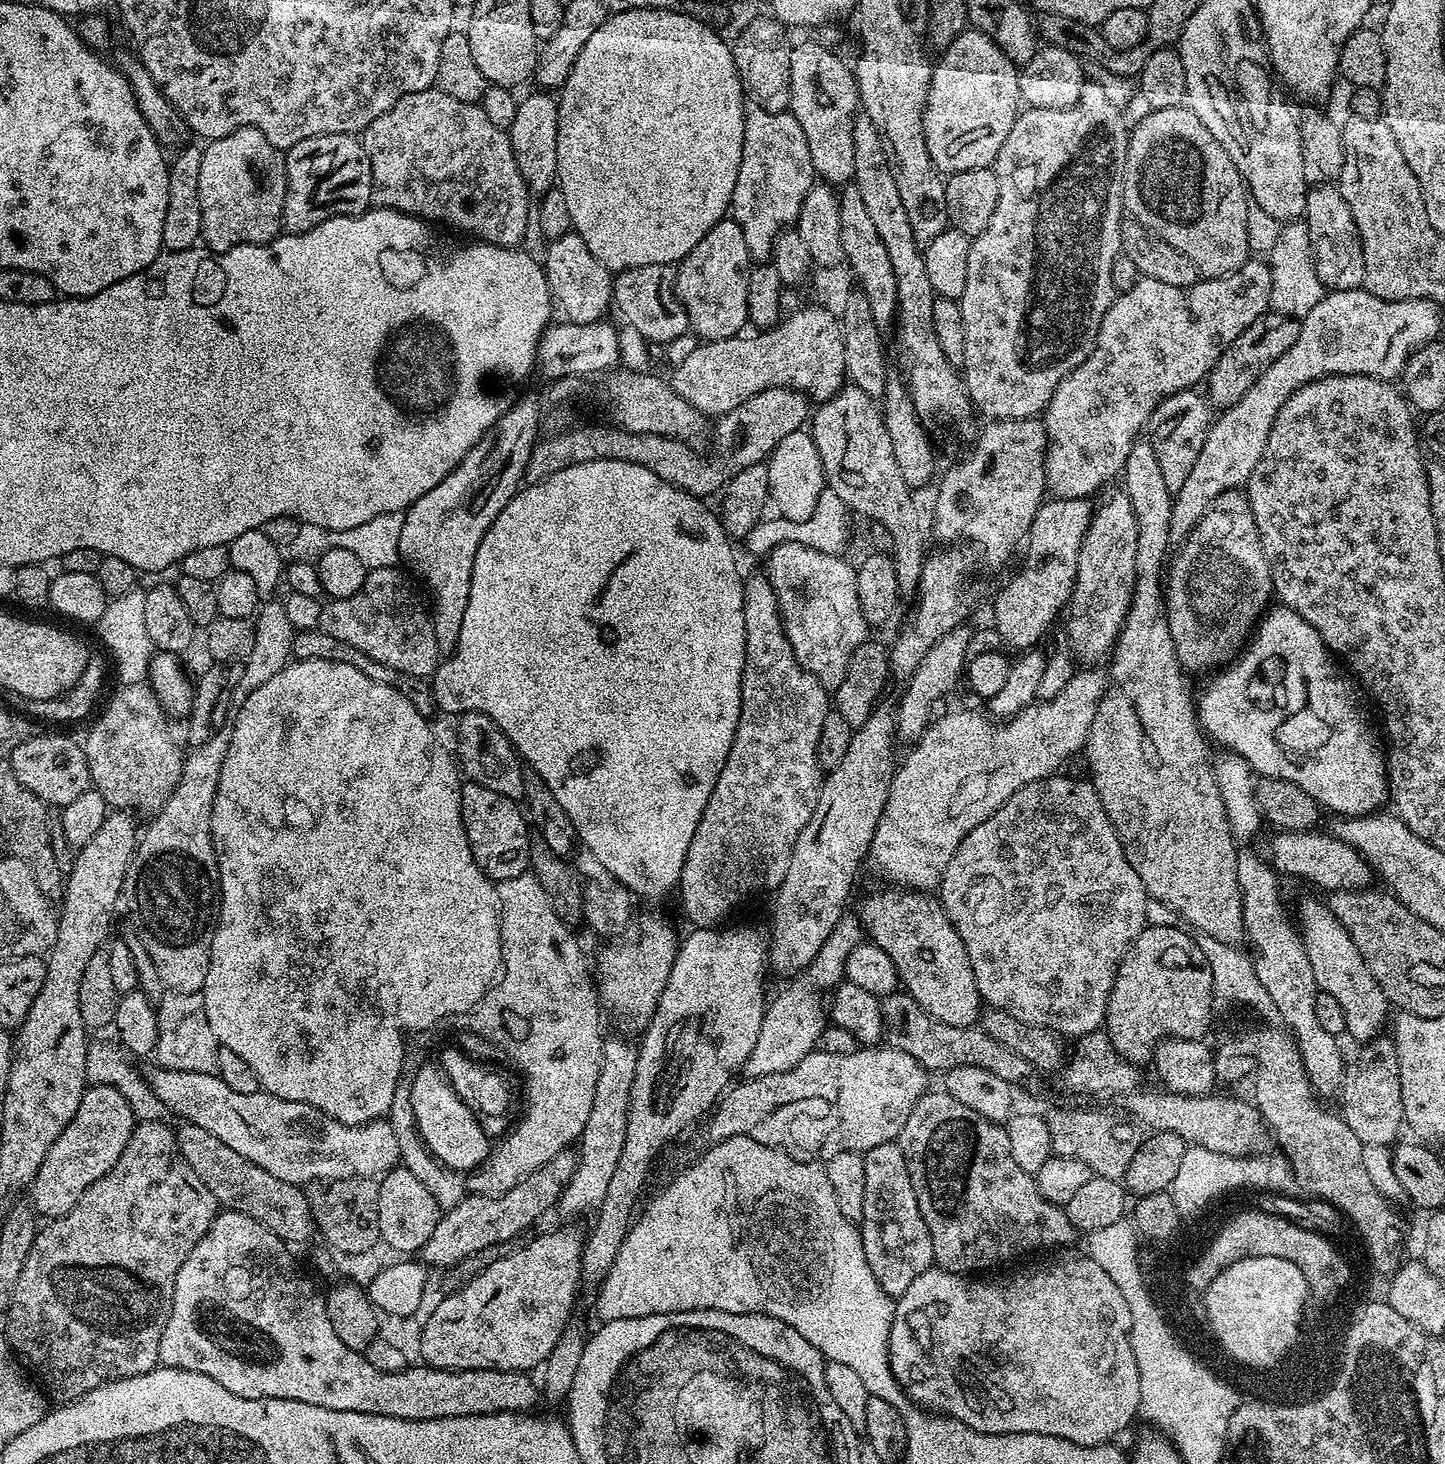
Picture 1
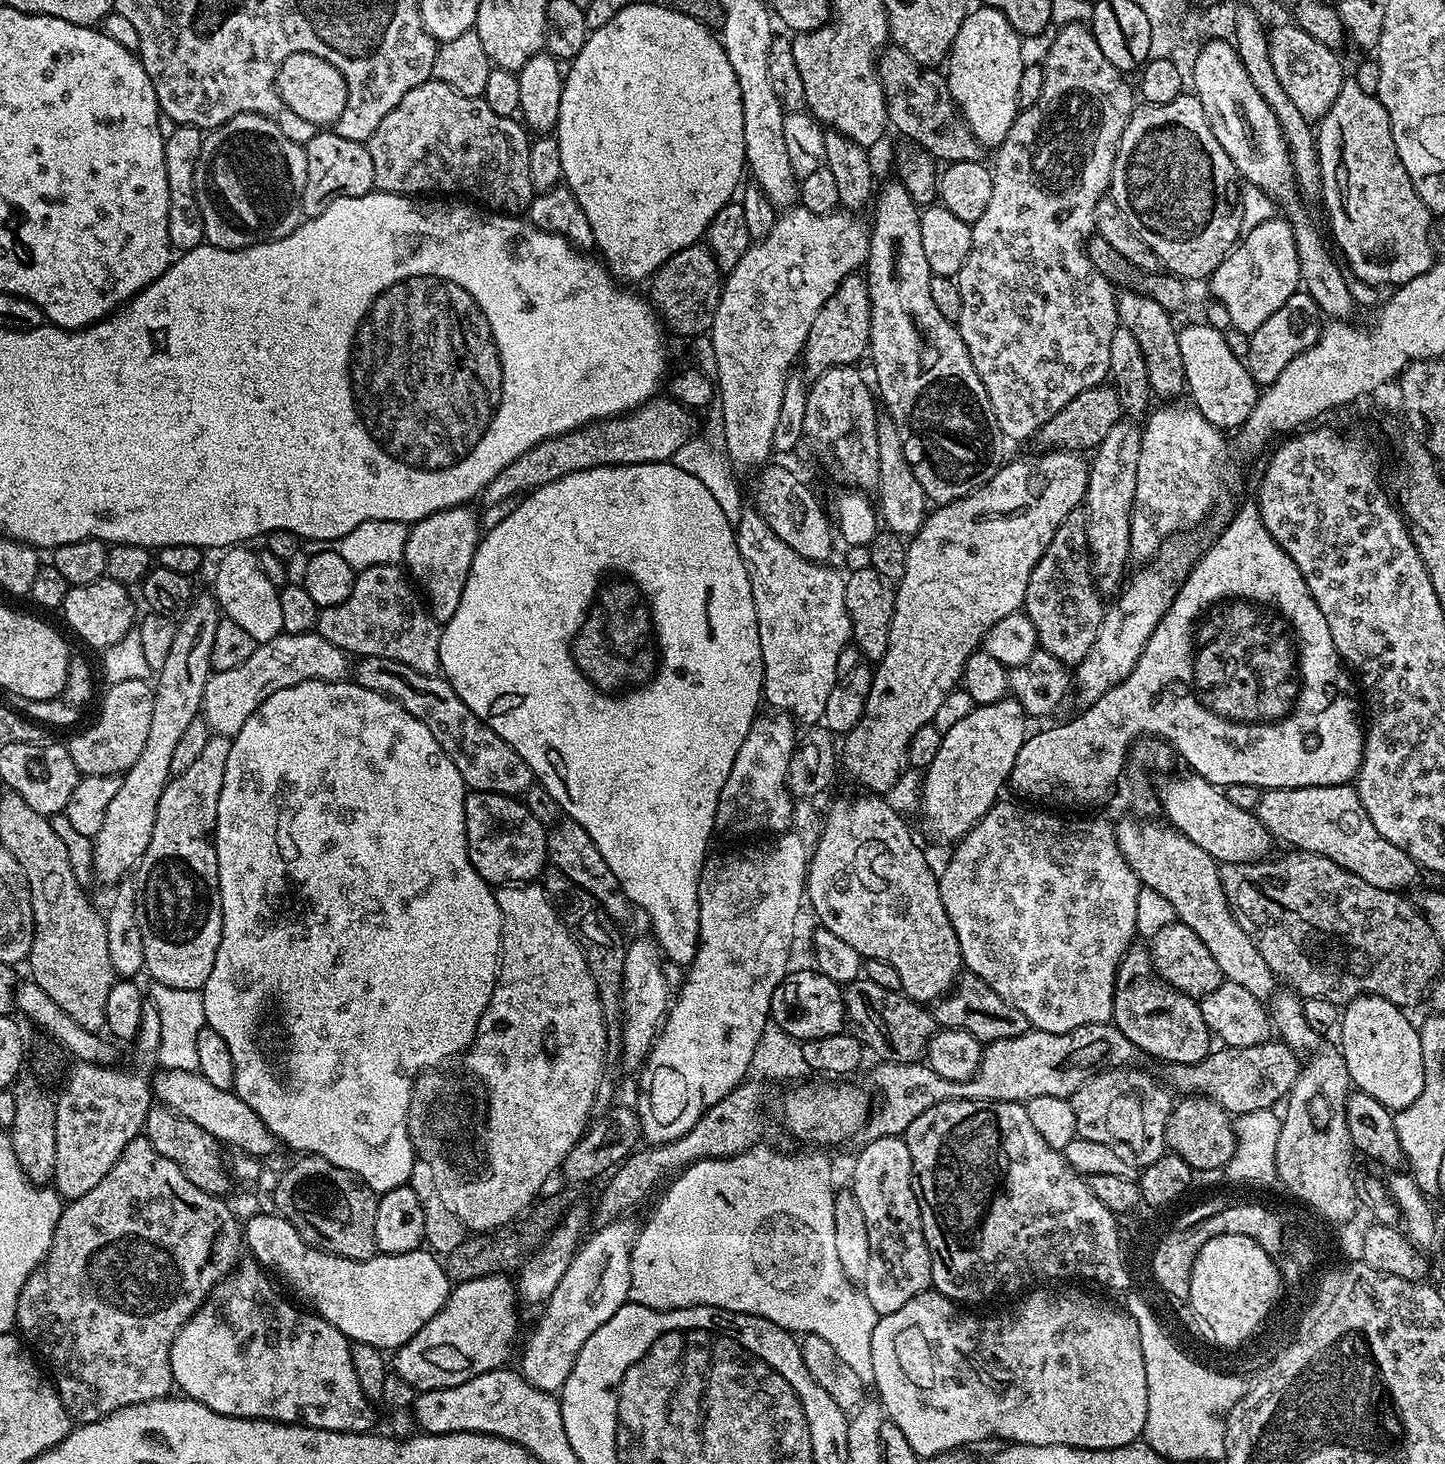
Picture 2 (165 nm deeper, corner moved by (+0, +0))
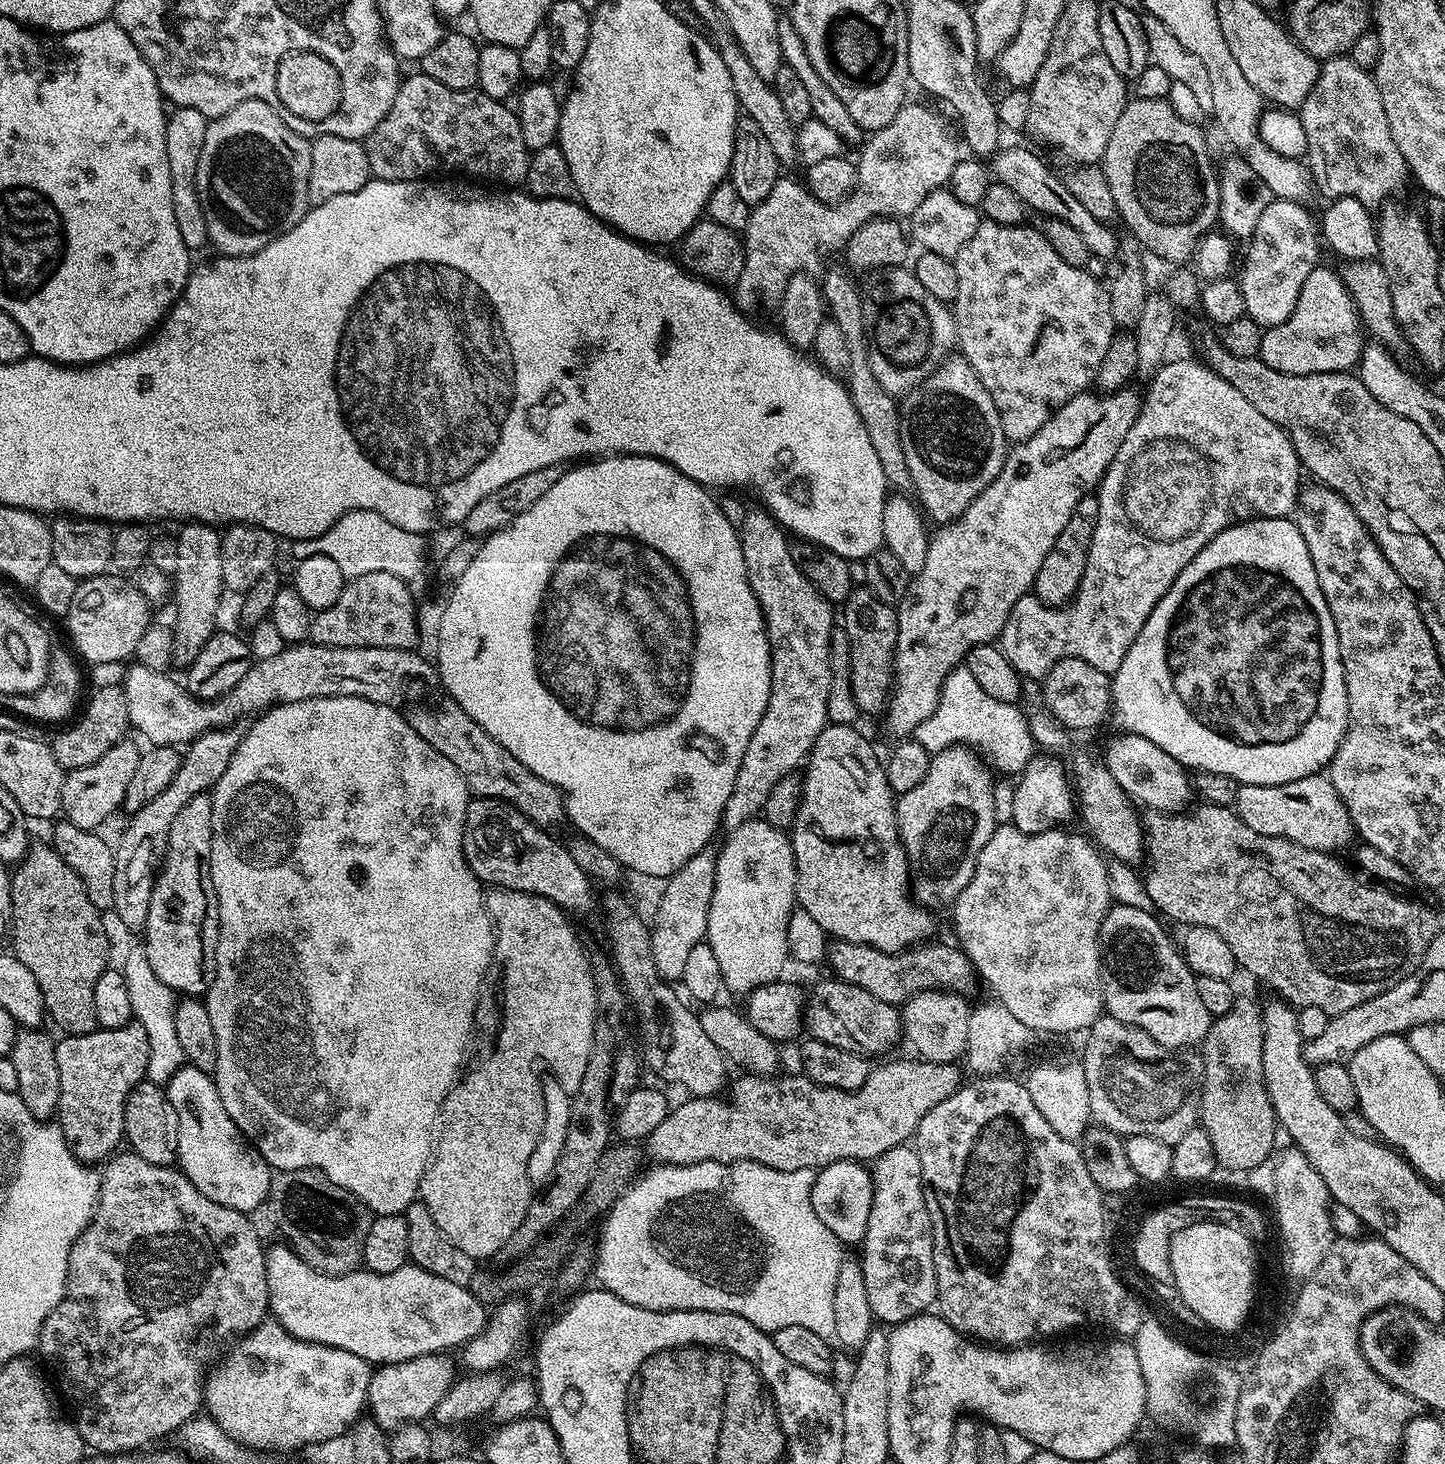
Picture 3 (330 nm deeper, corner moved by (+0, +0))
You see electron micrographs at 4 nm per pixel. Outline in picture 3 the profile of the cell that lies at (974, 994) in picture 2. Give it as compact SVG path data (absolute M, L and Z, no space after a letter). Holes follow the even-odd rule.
M836 940L827 953L827 963L832 963L835 979L845 980L847 984L862 986L869 994L874 994L887 1004L903 1006L919 992L943 990L968 994L978 977L970 958L959 947L948 944L924 942L919 946L905 948L902 952L883 952L869 944L849 944L847 940Z

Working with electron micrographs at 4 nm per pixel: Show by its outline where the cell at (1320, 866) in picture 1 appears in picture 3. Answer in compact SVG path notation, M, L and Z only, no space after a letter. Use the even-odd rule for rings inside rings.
M1116 734L1109 742L1104 756L1102 755L1102 763L1110 770L1114 782L1122 786L1126 795L1132 797L1137 805L1145 804L1145 809L1180 814L1193 803L1194 784L1184 765L1166 754L1162 746L1154 746L1150 738Z

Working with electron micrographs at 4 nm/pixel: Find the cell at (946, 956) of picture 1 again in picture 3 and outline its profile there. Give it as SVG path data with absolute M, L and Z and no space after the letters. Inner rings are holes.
M828 724L822 730L822 734L818 734L811 752L808 753L806 761L808 773L803 773L802 776L804 793L800 799L796 821L792 823L790 829L792 849L796 859L796 899L799 907L805 908L810 914L810 918L814 918L814 922L818 922L818 926L822 926L822 930L829 937L836 940L847 940L849 944L869 944L883 952L902 952L905 948L911 948L927 941L931 937L928 935L935 930L936 924L932 921L933 913L924 905L916 903L910 895L910 865L904 845L900 842L900 831L896 828L894 793L892 787L888 785L881 757L880 760L876 757L871 742L858 729L859 727L851 724Z

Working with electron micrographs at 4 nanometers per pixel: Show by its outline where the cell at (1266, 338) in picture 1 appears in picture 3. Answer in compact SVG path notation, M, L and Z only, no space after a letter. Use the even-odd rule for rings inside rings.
M1324 267L1310 270L1290 318L1267 329L1261 338L1259 360L1282 374L1348 372L1360 363L1360 353L1365 345L1365 341L1360 340L1360 313L1356 311L1356 303L1346 290L1339 271L1331 272Z

